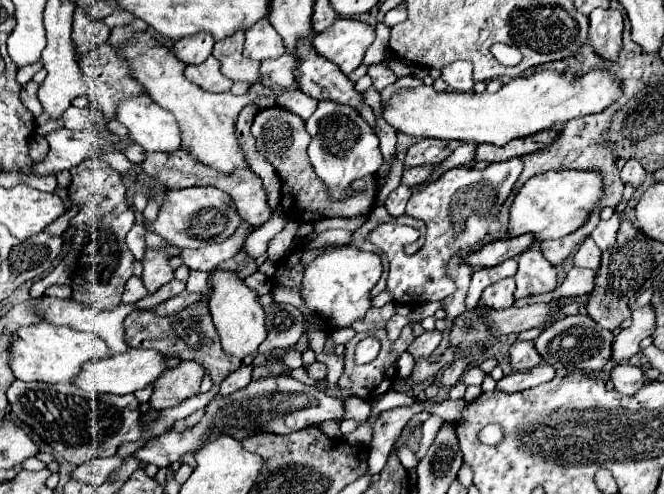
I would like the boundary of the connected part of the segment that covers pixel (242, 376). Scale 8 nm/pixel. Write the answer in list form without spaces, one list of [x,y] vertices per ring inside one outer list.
[[[252,365],[240,367],[232,375],[228,375],[220,385],[220,395],[230,395],[230,393],[236,393],[236,391],[244,389],[252,379],[252,369],[254,369]]]

